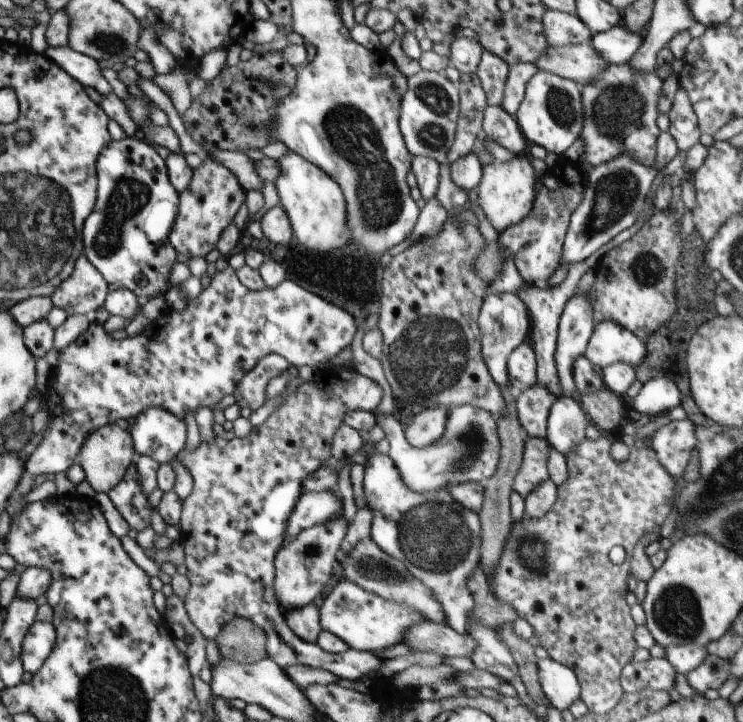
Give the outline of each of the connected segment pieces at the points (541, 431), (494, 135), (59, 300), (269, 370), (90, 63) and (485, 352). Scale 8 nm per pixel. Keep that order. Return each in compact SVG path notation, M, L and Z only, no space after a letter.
M538 384L516 396L520 424L528 437L546 439L547 420L552 404L557 399L547 387Z
M488 105L485 108L482 128L483 138L498 142L516 156L525 154L527 138L520 130L515 117L502 107Z
M84 254L77 258L73 274L51 296L56 307L72 314L92 316L105 303L109 293L107 282L100 271Z
M272 353L257 362L257 366L249 370L237 384L233 395L240 408L258 410L266 402L267 384L280 376L289 368L289 362L279 354Z
M48 47L44 54L50 57L62 70L85 88L94 88L104 97L112 92L112 87L102 75L102 69L92 57L83 55L68 47Z
M505 291L485 296L479 316L481 353L489 373L500 387L509 386L507 360L510 353L530 336L531 320L525 302L516 294Z

